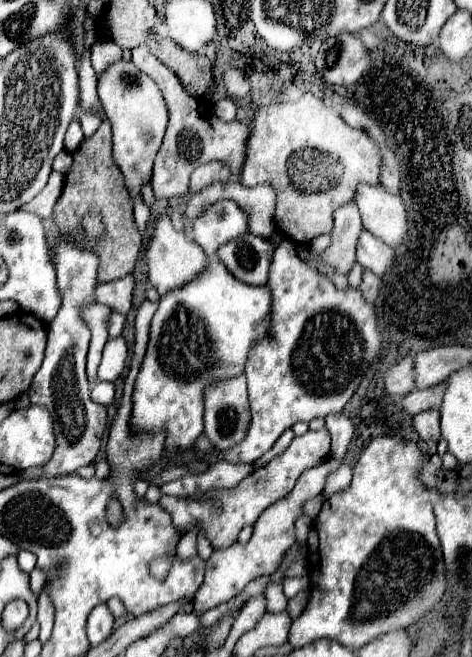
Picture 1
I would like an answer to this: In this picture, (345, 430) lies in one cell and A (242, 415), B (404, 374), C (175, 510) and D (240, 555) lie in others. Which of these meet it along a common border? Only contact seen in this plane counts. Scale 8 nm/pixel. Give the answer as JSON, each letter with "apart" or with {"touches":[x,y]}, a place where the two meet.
{"A":"apart","B":"apart","C":{"touches":[330,440]},"D":{"touches":[336,458]}}

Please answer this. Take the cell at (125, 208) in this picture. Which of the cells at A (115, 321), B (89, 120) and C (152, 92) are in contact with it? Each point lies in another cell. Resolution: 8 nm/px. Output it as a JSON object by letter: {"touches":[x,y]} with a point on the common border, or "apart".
{"A":"apart","B":{"touches":[95,131]},"C":{"touches":[113,157]}}

